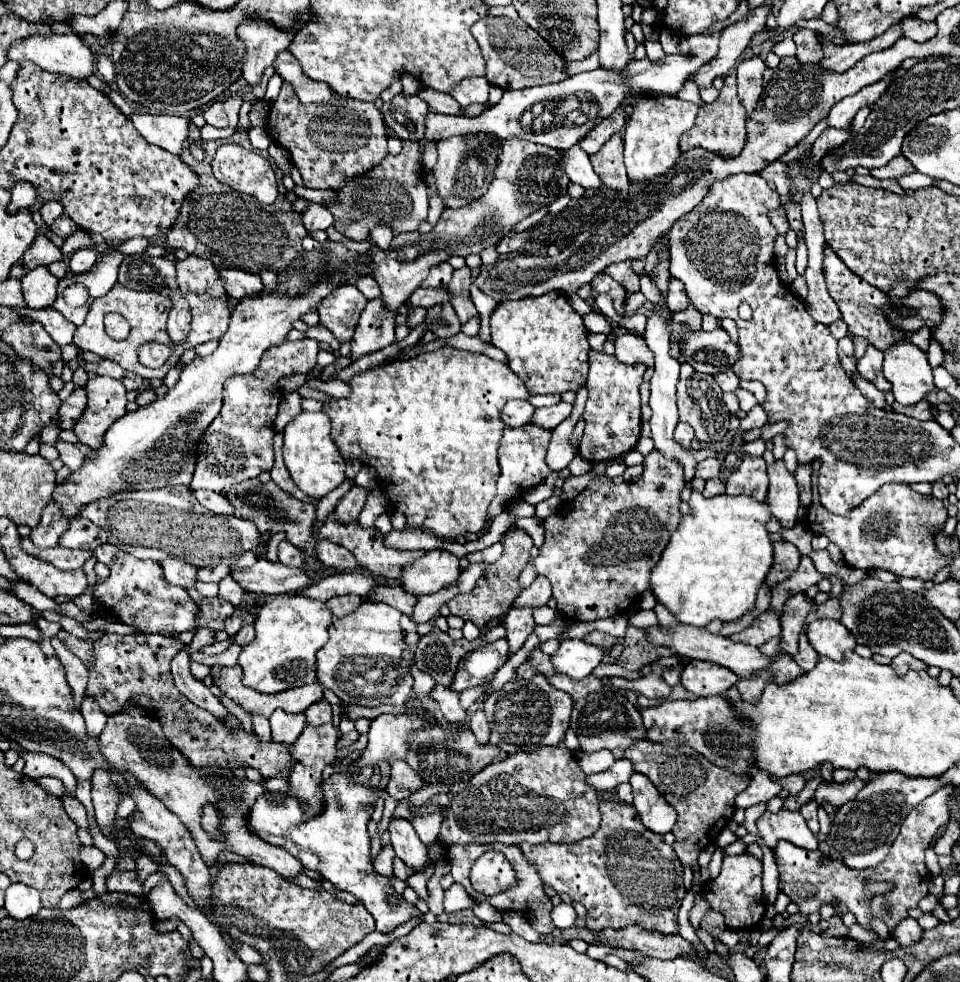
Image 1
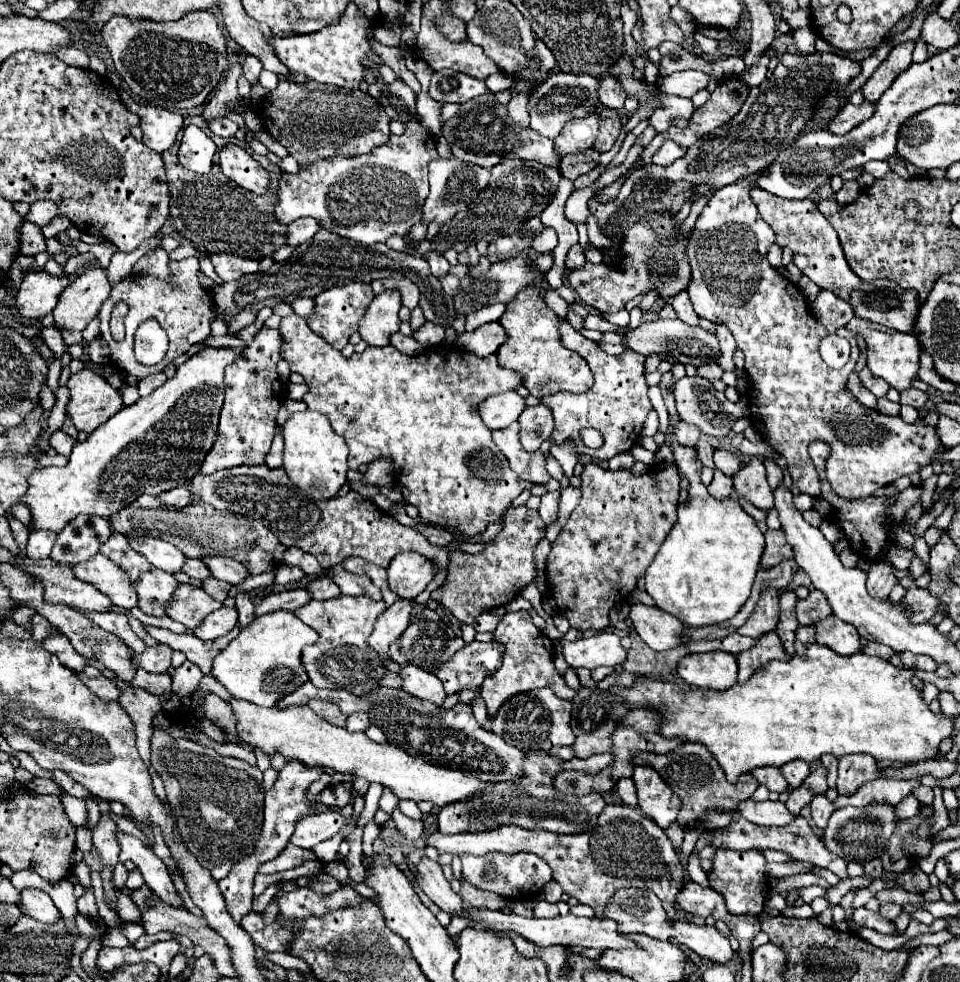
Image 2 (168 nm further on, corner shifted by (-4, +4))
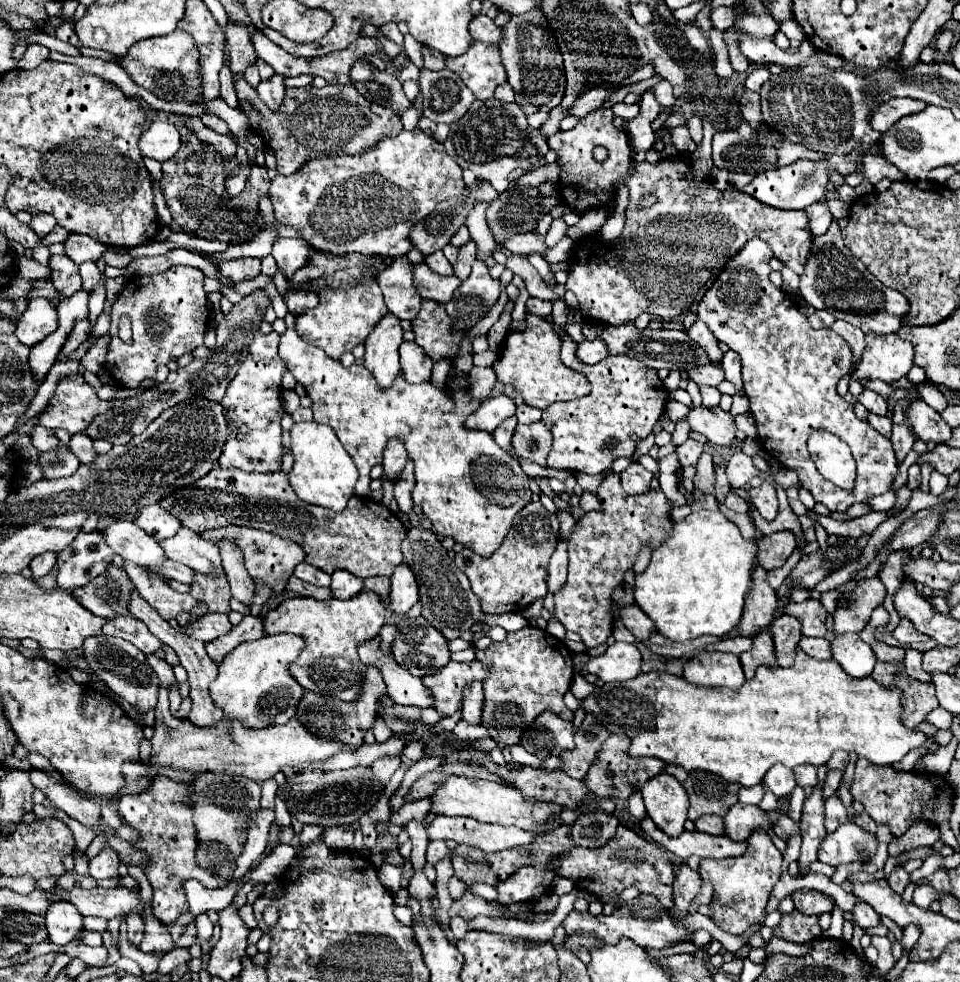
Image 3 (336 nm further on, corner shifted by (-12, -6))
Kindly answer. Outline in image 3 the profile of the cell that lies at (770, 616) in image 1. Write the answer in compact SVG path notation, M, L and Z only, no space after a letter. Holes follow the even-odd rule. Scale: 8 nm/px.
M761 565L753 567L751 589L745 597L745 609L739 621L739 631L745 637L753 637L759 631L769 629L773 621L773 613L779 607L777 593L767 583L767 571Z

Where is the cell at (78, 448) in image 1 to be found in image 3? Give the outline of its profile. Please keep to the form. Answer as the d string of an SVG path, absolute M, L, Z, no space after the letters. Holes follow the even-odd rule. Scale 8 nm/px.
M35 425L29 433L31 443L37 451L49 451L49 449L57 449L61 445L61 441L55 437L55 433L51 429L45 429L41 425Z

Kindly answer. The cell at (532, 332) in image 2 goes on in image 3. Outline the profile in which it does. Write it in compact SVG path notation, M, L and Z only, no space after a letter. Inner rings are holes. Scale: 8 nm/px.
M529 313L527 329L509 333L501 357L493 363L497 381L515 387L521 393L525 405L537 407L541 411L555 401L571 401L583 397L585 393L589 393L591 385L581 373L573 373L573 369L567 369L561 363L559 349L561 349L561 341L555 335L551 323L547 323L543 317Z

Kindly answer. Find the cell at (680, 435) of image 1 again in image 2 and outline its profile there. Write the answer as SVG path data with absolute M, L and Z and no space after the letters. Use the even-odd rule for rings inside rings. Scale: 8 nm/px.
M679 421L675 425L675 435L677 435L677 441L681 445L687 445L687 447L693 447L697 441L699 441L699 429L691 423L685 423L685 421Z

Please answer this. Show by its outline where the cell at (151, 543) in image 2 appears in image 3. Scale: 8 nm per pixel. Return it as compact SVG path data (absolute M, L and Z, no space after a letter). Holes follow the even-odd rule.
M115 521L105 529L99 529L105 537L105 543L123 559L129 559L141 567L155 567L161 565L167 557L155 537L147 535L131 521Z

